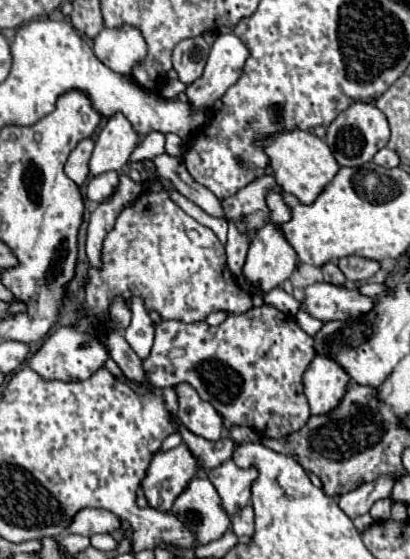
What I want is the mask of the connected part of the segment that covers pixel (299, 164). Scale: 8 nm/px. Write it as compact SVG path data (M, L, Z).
M281 131L275 135L267 135L265 139L257 139L255 145L265 149L269 167L273 169L277 183L285 191L297 195L301 203L313 203L313 199L317 199L317 195L321 193L321 187L325 187L325 183L329 183L329 179L333 179L333 175L339 171L339 165L333 159L327 143L309 131Z

